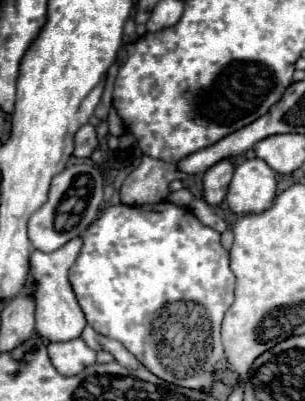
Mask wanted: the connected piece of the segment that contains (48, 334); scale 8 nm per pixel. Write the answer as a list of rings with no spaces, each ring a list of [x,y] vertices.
[[[73,238],[65,246],[61,246],[59,250],[55,250],[51,254],[33,250],[31,258],[29,258],[29,274],[31,274],[31,284],[29,286],[33,288],[33,298],[35,298],[35,304],[37,304],[35,330],[39,332],[39,336],[43,336],[51,342],[73,340],[81,334],[81,330],[87,324],[85,314],[83,314],[81,306],[77,304],[73,288],[67,280],[67,272],[73,266],[73,262],[77,260],[79,250],[81,250],[81,240]]]

